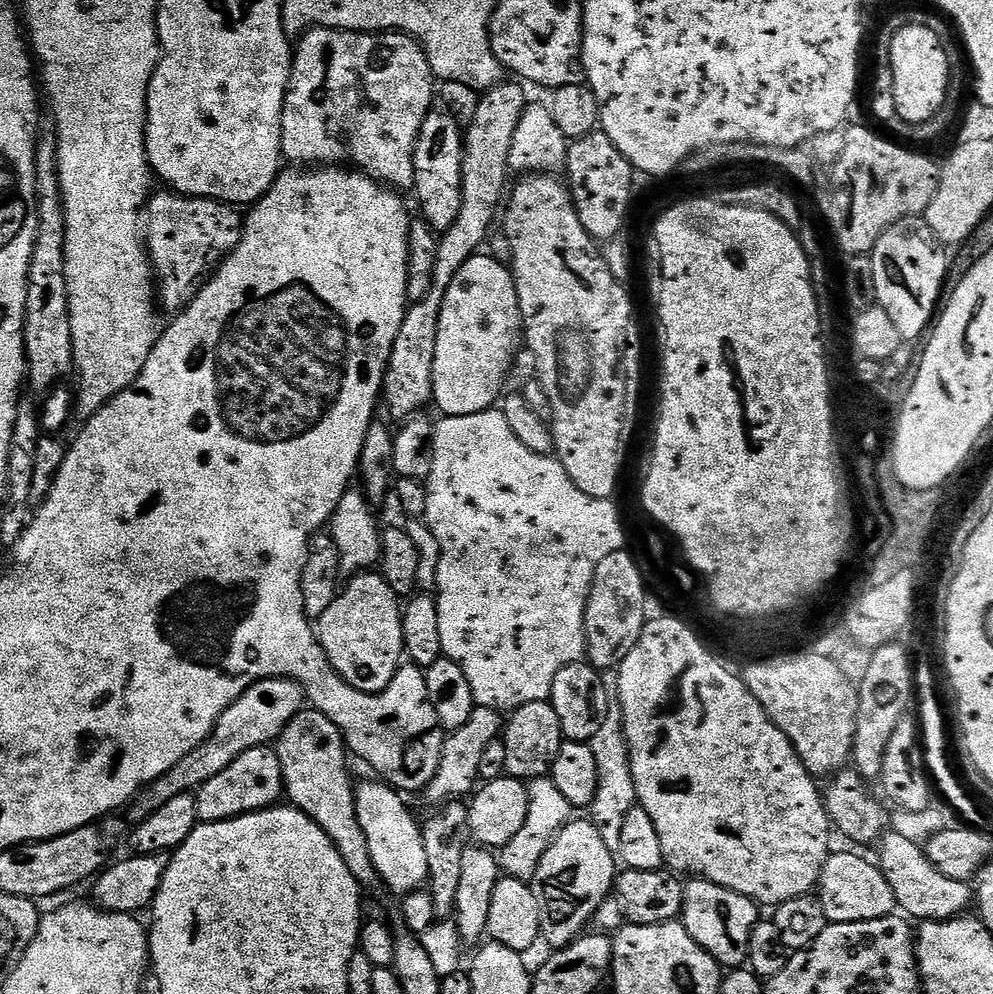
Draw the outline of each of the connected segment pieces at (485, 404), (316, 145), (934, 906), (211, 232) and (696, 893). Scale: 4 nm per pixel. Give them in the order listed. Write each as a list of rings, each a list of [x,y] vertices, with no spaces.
[[[475,254],[470,257],[464,266],[455,275],[446,292],[445,300],[442,302],[442,314],[438,318],[438,346],[434,346],[434,378],[432,379],[432,399],[435,407],[441,408],[444,416],[465,416],[466,414],[478,414],[487,412],[493,407],[492,404],[501,399],[505,391],[504,379],[508,376],[508,371],[512,368],[512,363],[516,360],[516,351],[522,348],[522,333],[524,331],[524,319],[520,313],[520,303],[518,302],[518,290],[512,277],[509,265],[496,259],[491,254]]]
[[[310,28],[307,32],[299,37],[298,43],[294,48],[294,55],[292,57],[292,73],[290,74],[290,82],[288,83],[288,93],[284,99],[284,109],[282,110],[282,156],[285,161],[293,160],[293,165],[296,166],[351,166],[353,169],[359,170],[365,176],[371,176],[373,180],[379,182],[381,185],[387,186],[392,190],[406,190],[412,188],[414,182],[414,150],[416,149],[416,139],[422,130],[422,122],[427,118],[428,113],[433,111],[434,104],[432,104],[432,84],[434,85],[434,77],[432,74],[432,67],[424,53],[424,45],[413,36],[405,36],[403,32],[346,32],[342,28]]]
[[[888,830],[880,838],[880,860],[878,866],[883,870],[891,889],[894,890],[897,907],[911,919],[918,922],[926,920],[948,920],[963,915],[974,900],[974,892],[967,881],[948,878],[934,869],[923,845],[916,844],[905,837]]]
[[[159,190],[153,191],[149,195],[148,203],[146,205],[146,247],[148,250],[148,259],[152,262],[152,267],[154,269],[155,279],[158,281],[158,304],[161,309],[164,308],[171,314],[179,314],[188,307],[188,303],[204,289],[204,285],[208,282],[208,277],[220,267],[220,263],[230,255],[238,246],[240,237],[242,235],[242,216],[239,216],[237,209],[231,204],[224,204],[221,200],[207,200],[205,196],[182,196],[178,192],[173,192],[171,190],[163,190],[164,192],[159,192]]]
[[[692,878],[684,884],[684,928],[725,969],[735,970],[749,963],[748,948],[751,932],[758,921],[756,901],[746,898],[729,888],[718,886],[703,878]]]

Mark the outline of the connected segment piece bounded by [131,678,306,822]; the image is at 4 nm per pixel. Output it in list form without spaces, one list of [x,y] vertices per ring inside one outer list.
[[[273,678],[271,680],[259,680],[254,686],[249,688],[230,705],[225,712],[220,715],[214,730],[207,738],[198,745],[178,766],[174,766],[162,778],[147,785],[137,795],[134,801],[134,807],[131,809],[132,816],[136,822],[143,822],[148,817],[154,815],[170,798],[178,798],[195,793],[214,774],[226,770],[234,758],[246,754],[246,750],[254,750],[271,745],[280,739],[284,732],[284,727],[288,725],[298,713],[302,711],[306,704],[306,693],[302,685],[296,680],[287,678]]]

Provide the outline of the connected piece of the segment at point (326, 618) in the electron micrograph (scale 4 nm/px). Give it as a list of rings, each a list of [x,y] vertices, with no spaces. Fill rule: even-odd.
[[[379,571],[361,572],[341,587],[330,610],[320,616],[318,635],[330,666],[346,683],[363,692],[384,692],[406,656],[401,597],[390,590]]]

